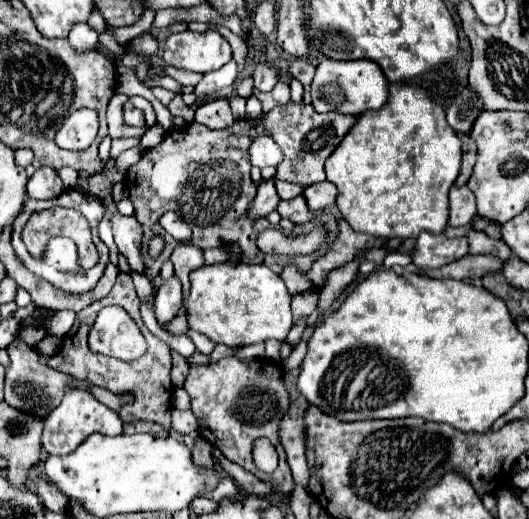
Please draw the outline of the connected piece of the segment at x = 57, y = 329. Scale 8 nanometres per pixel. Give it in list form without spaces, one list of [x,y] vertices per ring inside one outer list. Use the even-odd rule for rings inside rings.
[[[58,311],[58,313],[54,313],[54,317],[50,321],[50,327],[48,327],[48,333],[56,335],[56,337],[64,337],[66,331],[72,329],[74,319],[76,319],[74,311]]]

